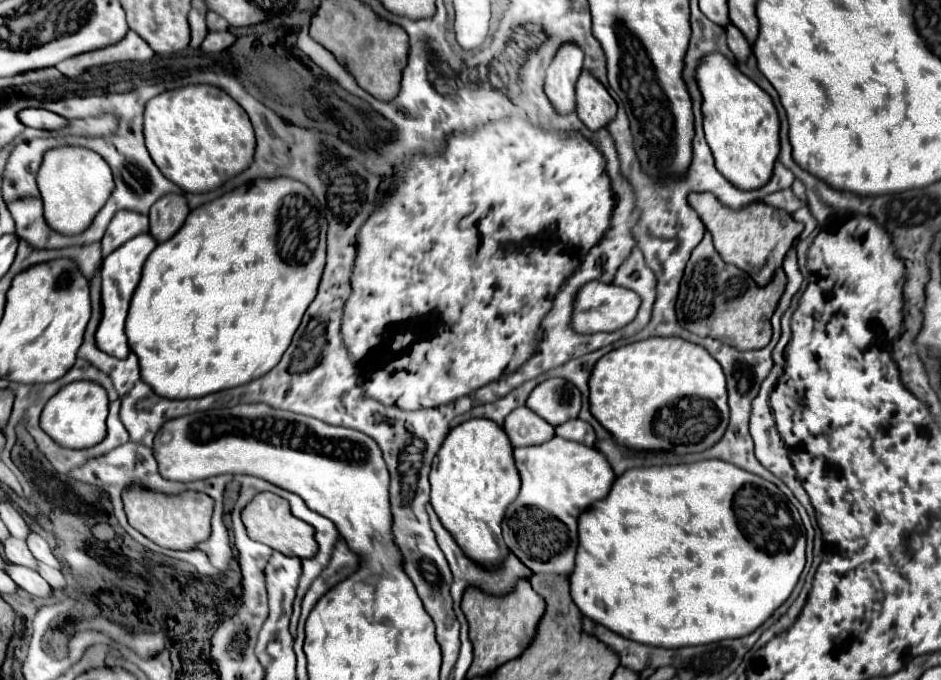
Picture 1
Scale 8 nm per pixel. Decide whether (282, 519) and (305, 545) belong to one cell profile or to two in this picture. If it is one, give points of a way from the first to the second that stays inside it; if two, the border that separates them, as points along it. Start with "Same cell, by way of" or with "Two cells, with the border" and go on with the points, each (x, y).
Same cell, by way of (293, 540)

